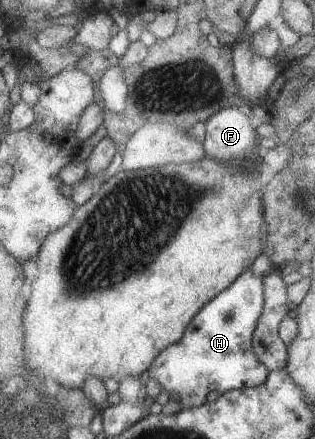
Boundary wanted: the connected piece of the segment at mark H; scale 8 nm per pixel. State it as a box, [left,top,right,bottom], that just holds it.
[148,267,268,409]

